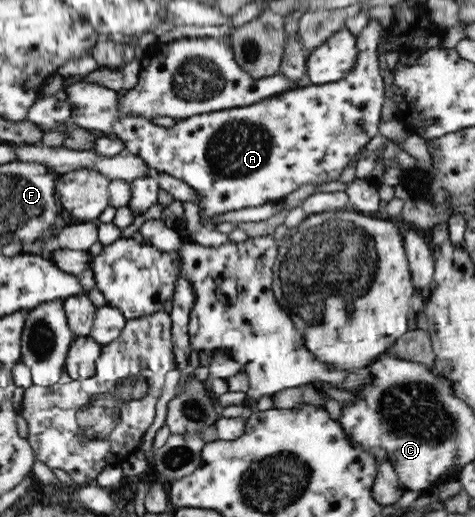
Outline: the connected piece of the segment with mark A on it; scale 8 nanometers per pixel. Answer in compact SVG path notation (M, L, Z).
M370 17L369 24L357 35L357 57L354 65L338 81L324 85L310 84L292 88L243 108L222 109L204 115L194 115L171 127L164 128L141 117L129 117L117 111L120 93L98 83L76 82L66 90L72 104L74 126L97 129L102 135L115 136L124 143L125 151L144 160L148 168L166 172L184 181L198 199L198 214L202 225L226 213L246 207L258 207L269 201L284 199L302 185L326 184L338 179L344 168L372 137L378 135L380 110L384 103L384 80L378 66L378 30L380 23Z

